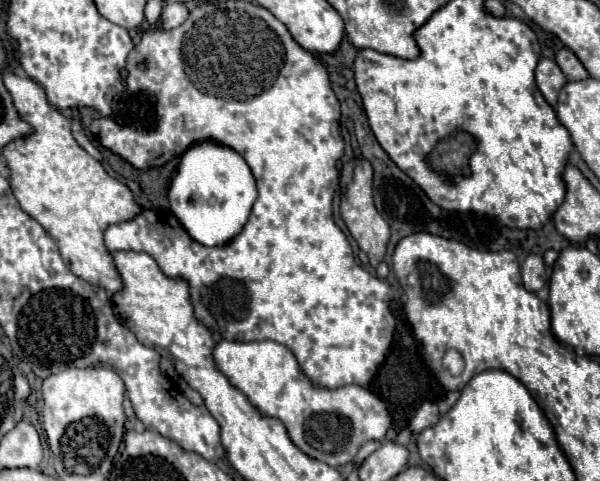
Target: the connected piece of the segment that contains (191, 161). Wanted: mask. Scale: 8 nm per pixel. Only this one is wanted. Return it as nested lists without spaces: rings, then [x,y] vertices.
[[[200,142],[182,154],[178,172],[170,184],[170,210],[186,232],[204,246],[222,246],[244,228],[258,198],[254,176],[246,160],[232,148],[216,142]]]

